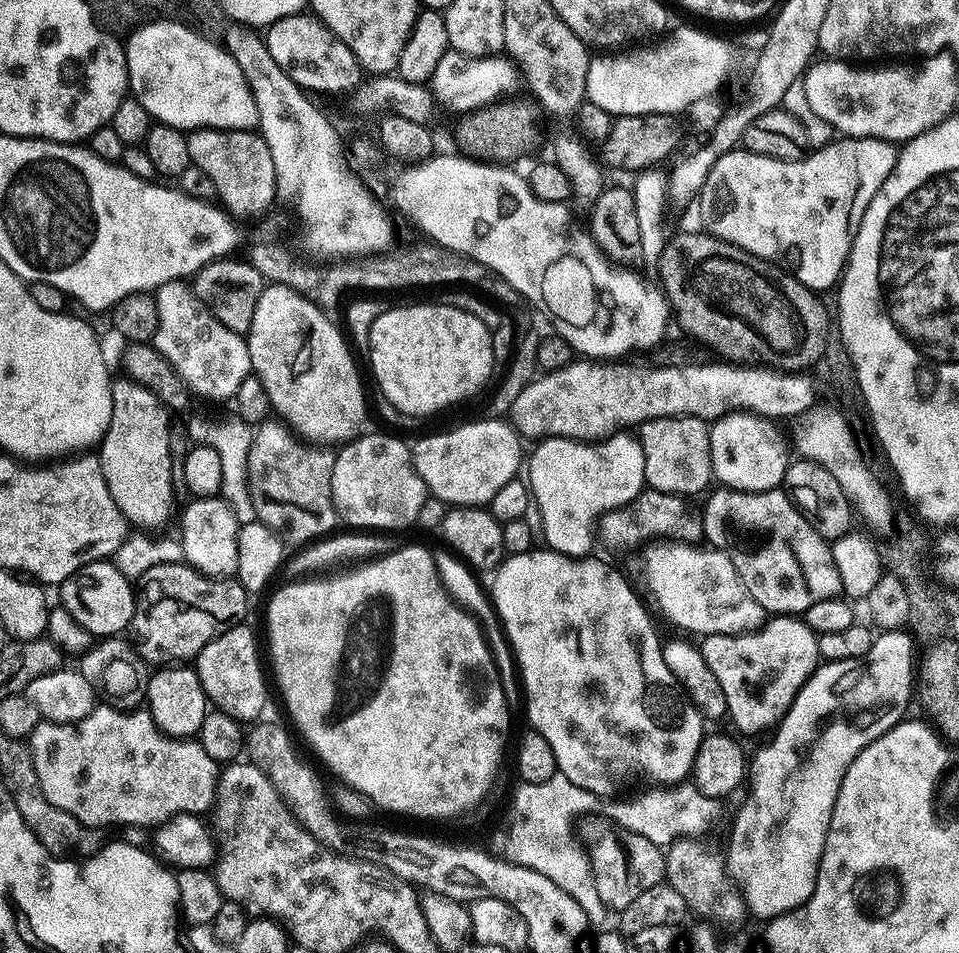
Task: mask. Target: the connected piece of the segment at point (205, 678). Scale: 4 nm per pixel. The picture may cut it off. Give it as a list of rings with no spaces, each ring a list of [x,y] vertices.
[[[241,622],[218,634],[218,638],[214,638],[194,657],[194,667],[213,709],[230,714],[241,722],[256,722],[263,717],[260,715],[268,704],[268,684],[264,681],[264,668],[260,665],[260,648],[256,645],[256,636],[246,625]]]

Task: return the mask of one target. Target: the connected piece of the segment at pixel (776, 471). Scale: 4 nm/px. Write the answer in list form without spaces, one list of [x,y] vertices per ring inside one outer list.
[[[731,412],[711,425],[712,470],[721,485],[740,492],[765,492],[780,488],[790,463],[790,440],[780,433],[781,425],[753,412]]]

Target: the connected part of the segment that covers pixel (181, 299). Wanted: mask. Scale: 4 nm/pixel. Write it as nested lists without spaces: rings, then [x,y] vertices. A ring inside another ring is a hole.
[[[184,280],[166,282],[160,288],[155,289],[154,297],[158,310],[154,347],[162,353],[166,362],[170,362],[170,366],[174,366],[174,370],[178,370],[178,374],[187,382],[193,393],[198,392],[210,400],[231,401],[236,395],[238,386],[242,386],[242,382],[246,382],[246,378],[253,375],[247,339],[241,333],[222,326],[222,322],[213,318]]]

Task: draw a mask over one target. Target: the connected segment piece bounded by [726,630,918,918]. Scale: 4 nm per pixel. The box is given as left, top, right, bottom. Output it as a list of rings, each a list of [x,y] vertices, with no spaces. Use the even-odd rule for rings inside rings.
[[[884,630],[876,637],[876,641],[870,646],[870,650],[860,660],[830,660],[821,663],[813,672],[812,676],[798,690],[794,702],[788,707],[788,713],[781,718],[780,723],[776,725],[771,733],[772,741],[765,748],[760,748],[756,753],[751,753],[750,767],[746,772],[746,789],[748,788],[748,800],[752,804],[744,804],[736,812],[736,821],[732,824],[732,837],[728,840],[728,852],[726,851],[726,863],[728,871],[732,874],[732,879],[740,886],[741,892],[744,893],[744,903],[747,911],[756,916],[771,918],[780,916],[783,912],[794,910],[802,906],[814,894],[816,889],[816,875],[818,866],[822,858],[822,850],[826,846],[826,834],[830,826],[830,814],[834,814],[834,802],[838,798],[838,790],[842,786],[842,778],[854,762],[854,758],[870,742],[874,742],[882,734],[886,734],[894,725],[901,723],[905,719],[904,707],[911,700],[914,700],[914,677],[918,672],[918,655],[916,648],[912,645],[913,637],[904,630]]]

